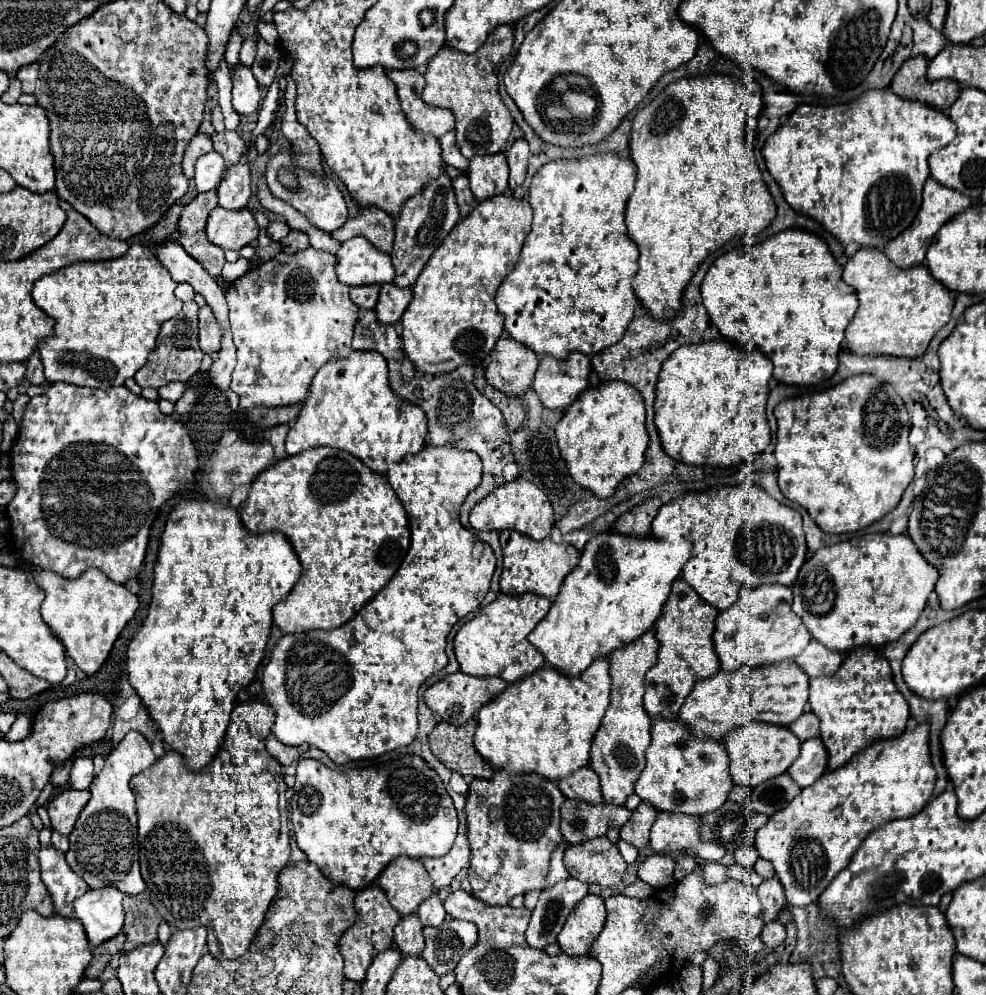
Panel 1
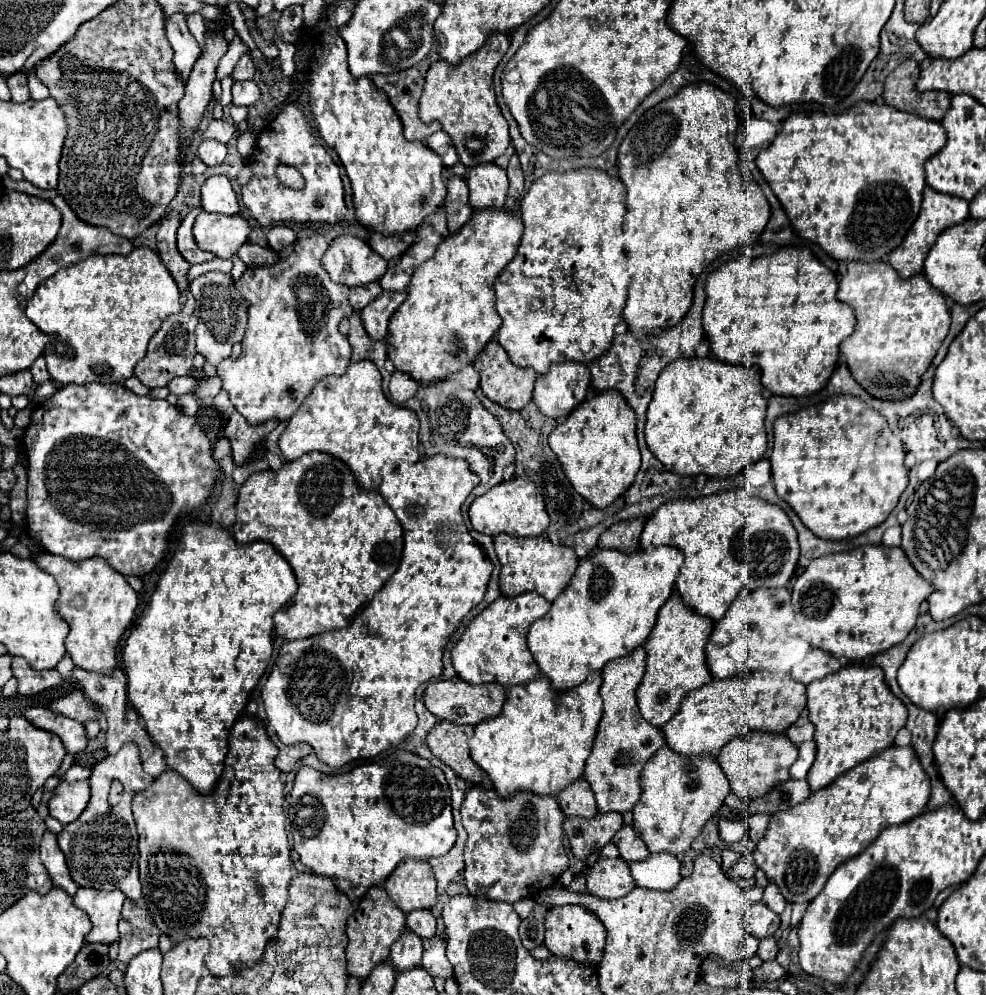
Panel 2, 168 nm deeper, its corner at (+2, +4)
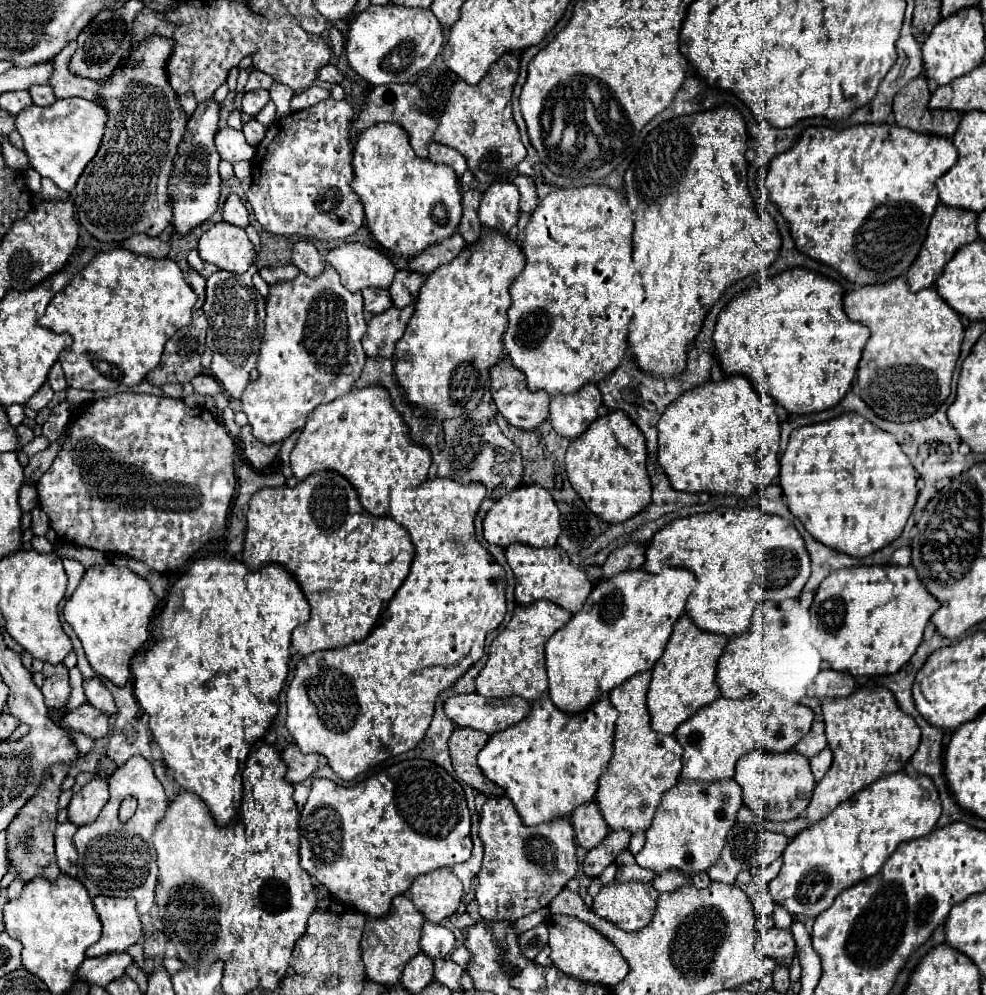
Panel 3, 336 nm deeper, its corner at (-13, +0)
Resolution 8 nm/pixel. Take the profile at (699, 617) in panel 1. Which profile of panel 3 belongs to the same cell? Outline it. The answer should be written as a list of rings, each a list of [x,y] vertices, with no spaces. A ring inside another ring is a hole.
[[[681,616],[673,628],[665,654],[653,668],[651,686],[647,692],[647,710],[651,716],[651,728],[659,734],[673,734],[681,722],[691,718],[699,708],[719,698],[715,684],[717,660],[727,646],[727,638],[721,634],[709,634],[699,630],[689,616]]]

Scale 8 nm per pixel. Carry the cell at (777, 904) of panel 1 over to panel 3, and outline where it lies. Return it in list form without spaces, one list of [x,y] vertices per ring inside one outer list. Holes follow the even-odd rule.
[[[773,926],[767,934],[759,936],[755,948],[761,956],[771,958],[777,964],[783,964],[785,968],[791,968],[791,962],[795,956],[795,940],[789,932]]]

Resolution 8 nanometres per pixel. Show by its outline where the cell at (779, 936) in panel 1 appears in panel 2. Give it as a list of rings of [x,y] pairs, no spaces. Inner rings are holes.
[[[768,936],[764,940],[760,940],[760,946],[758,946],[758,956],[762,960],[774,960],[776,954],[778,954],[780,946],[778,946],[778,940],[774,936]]]

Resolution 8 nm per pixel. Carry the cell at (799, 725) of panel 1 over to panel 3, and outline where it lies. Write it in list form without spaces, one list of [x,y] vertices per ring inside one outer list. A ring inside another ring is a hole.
[[[809,732],[793,750],[805,758],[813,758],[817,756],[823,748],[827,746],[827,738],[825,734],[815,734],[815,732]]]

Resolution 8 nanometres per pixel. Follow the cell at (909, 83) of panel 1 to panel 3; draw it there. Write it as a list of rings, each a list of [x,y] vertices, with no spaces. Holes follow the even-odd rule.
[[[923,76],[911,80],[893,100],[895,124],[921,134],[951,138],[961,120],[961,112],[929,110],[929,84]]]

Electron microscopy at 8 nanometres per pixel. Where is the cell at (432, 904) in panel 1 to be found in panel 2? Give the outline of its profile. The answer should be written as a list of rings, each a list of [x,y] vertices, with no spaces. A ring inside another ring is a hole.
[[[414,910],[406,916],[406,926],[420,938],[432,938],[436,934],[436,918],[430,910]]]

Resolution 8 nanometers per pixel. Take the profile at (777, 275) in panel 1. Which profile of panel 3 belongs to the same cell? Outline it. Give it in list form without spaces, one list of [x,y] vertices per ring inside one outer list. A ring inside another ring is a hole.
[[[801,268],[785,270],[731,300],[717,316],[713,332],[715,356],[725,376],[743,374],[789,414],[813,414],[839,404],[851,388],[867,338],[869,330],[859,322],[851,322],[843,312],[843,288],[821,274]]]

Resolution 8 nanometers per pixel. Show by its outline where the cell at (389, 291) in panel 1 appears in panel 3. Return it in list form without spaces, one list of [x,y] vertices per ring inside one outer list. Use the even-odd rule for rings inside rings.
[[[413,304],[405,308],[389,308],[387,312],[373,316],[363,336],[363,348],[371,358],[391,358],[399,336],[403,336],[407,320],[413,316]]]

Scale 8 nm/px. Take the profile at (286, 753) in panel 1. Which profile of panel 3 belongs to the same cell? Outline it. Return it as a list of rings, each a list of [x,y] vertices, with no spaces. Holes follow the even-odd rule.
[[[295,744],[287,746],[281,754],[283,762],[287,764],[287,774],[285,780],[289,784],[299,784],[303,780],[307,780],[315,770],[327,766],[327,760],[319,754],[303,754],[299,752],[299,748]]]

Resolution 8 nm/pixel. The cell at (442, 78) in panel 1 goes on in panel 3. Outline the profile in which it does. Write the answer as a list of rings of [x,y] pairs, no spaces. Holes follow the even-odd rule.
[[[503,54],[477,86],[469,86],[467,82],[457,80],[451,88],[445,112],[435,130],[433,140],[437,144],[459,150],[467,158],[469,170],[479,182],[493,184],[501,180],[525,158],[525,146],[519,138],[519,130],[511,112],[511,94],[517,78],[517,54]]]

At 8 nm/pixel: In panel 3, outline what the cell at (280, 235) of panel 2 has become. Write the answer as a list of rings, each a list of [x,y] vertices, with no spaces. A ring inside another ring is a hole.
[[[297,242],[295,244],[293,264],[309,278],[317,278],[325,270],[323,256],[317,252],[317,248],[311,242]]]

